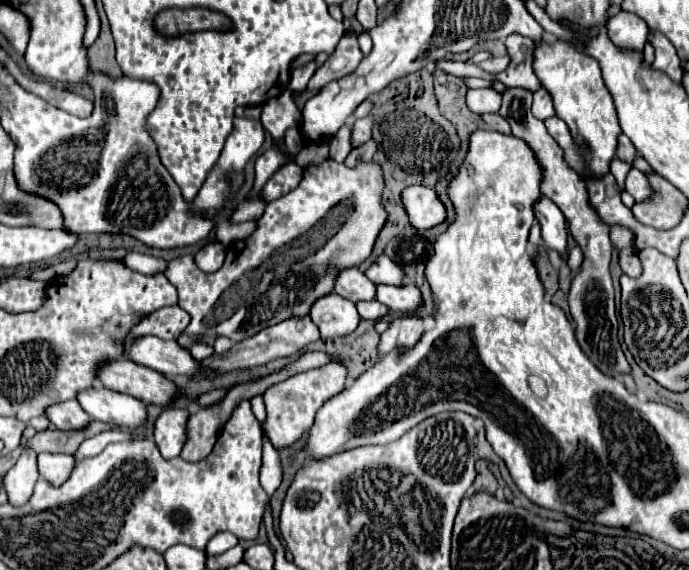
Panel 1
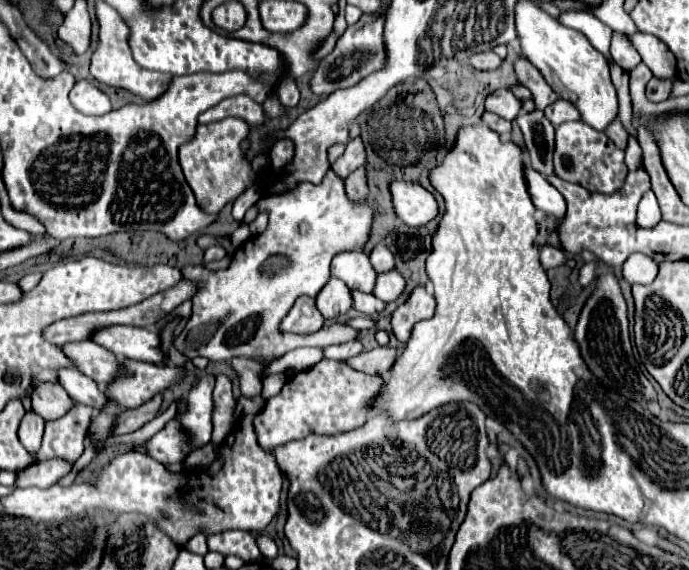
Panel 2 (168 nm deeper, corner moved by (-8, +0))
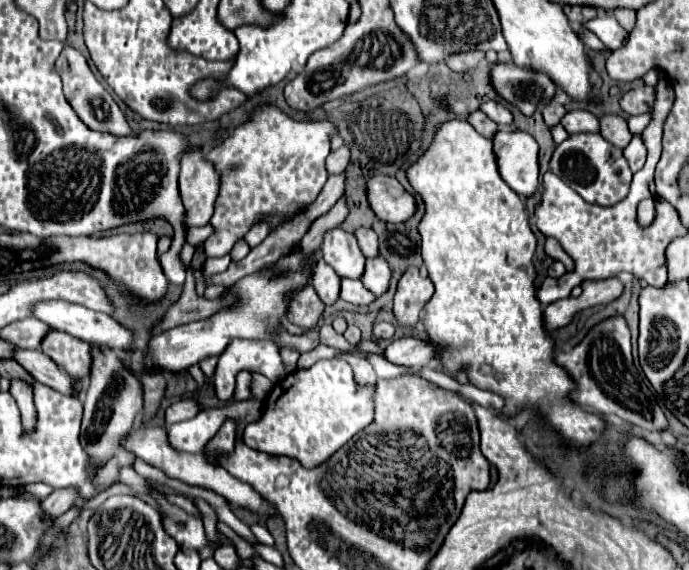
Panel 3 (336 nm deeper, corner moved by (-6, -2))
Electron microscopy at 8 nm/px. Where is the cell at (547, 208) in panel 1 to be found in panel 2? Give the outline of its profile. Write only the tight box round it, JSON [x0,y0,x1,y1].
[524,166,566,220]

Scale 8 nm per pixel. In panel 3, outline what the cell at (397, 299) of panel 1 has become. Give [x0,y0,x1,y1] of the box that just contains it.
[362,256,390,296]

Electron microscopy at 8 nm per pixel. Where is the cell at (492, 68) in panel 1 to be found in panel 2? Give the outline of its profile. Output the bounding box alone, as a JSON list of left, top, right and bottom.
[470,50,500,70]

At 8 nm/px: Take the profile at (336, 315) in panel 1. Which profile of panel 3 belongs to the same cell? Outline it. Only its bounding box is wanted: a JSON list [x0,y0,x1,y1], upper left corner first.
[310,258,340,306]

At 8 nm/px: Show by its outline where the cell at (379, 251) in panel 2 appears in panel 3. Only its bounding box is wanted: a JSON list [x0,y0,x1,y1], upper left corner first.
[356,228,380,258]

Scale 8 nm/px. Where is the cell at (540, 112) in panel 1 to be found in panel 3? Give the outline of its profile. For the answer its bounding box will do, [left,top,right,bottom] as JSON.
[560,110,600,134]

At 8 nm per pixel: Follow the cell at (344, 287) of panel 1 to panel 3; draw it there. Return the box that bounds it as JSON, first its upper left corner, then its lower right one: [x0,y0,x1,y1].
[322,228,366,278]

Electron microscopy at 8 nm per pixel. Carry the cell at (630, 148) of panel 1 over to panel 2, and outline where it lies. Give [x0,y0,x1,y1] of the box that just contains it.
[604,118,628,148]

